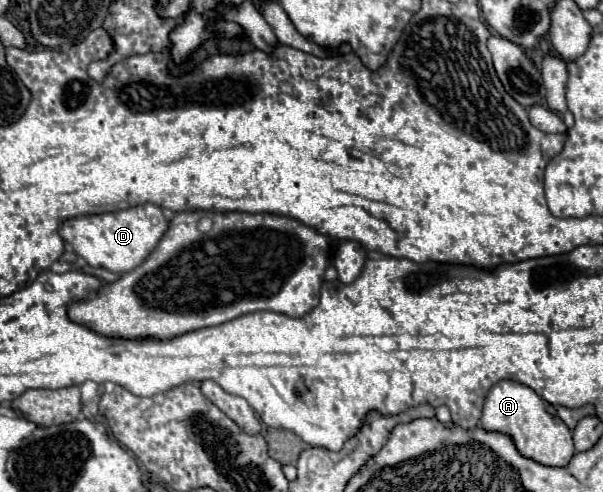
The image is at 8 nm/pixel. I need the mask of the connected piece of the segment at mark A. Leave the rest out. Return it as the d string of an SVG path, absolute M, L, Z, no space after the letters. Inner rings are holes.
M500 380L490 388L484 402L480 426L512 436L522 456L532 458L544 466L566 466L576 452L570 428L566 428L558 416L552 416L546 410L546 402L532 388L516 380Z

